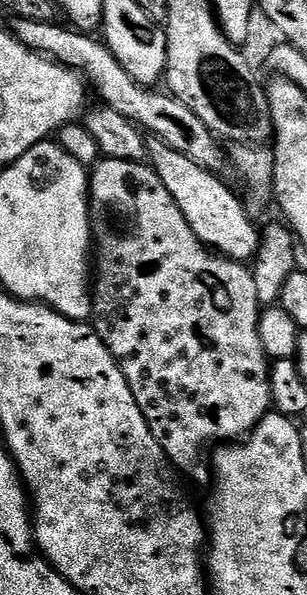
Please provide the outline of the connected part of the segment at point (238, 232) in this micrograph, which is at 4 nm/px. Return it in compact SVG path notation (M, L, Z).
M149 136L147 164L162 179L166 191L174 195L174 203L178 203L178 211L186 215L186 223L190 223L190 231L198 235L201 243L215 251L219 256L229 257L232 261L248 263L255 258L256 248L260 246L260 229L252 222L244 205L232 194L230 186L217 174L206 171L194 163L194 159L186 159L174 151L174 147L166 147L158 138Z

